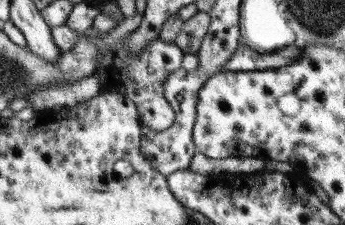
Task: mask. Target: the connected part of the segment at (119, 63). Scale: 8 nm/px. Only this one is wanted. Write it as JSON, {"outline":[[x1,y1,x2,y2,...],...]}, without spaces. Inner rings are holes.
{"outline":[[160,36,146,42,140,54,130,56,128,53,130,50,124,37,116,40,106,52,98,52,98,64,92,72,98,75,99,92,119,94,122,98,130,99,137,109,139,123,152,131,164,131,172,125,174,112,164,98,162,83,168,73,182,69,182,57,185,53,173,40,164,42]]}

